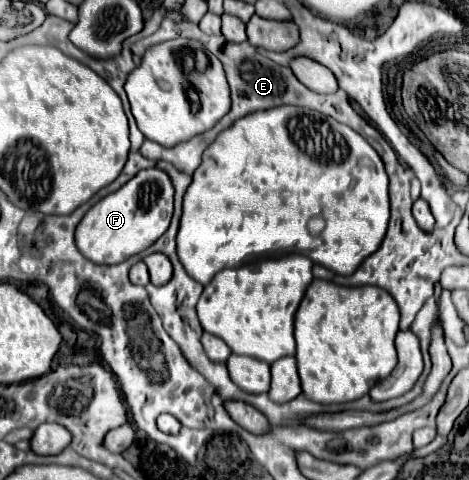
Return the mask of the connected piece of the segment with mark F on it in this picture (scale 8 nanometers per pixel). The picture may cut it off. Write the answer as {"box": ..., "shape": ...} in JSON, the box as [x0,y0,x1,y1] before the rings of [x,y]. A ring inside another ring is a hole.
{"box":[75,168,173,264],"shape":[[[147,168],[131,178],[117,192],[99,200],[79,222],[75,242],[81,254],[97,264],[119,264],[129,256],[147,250],[169,228],[173,216],[173,186],[159,168]]]}

